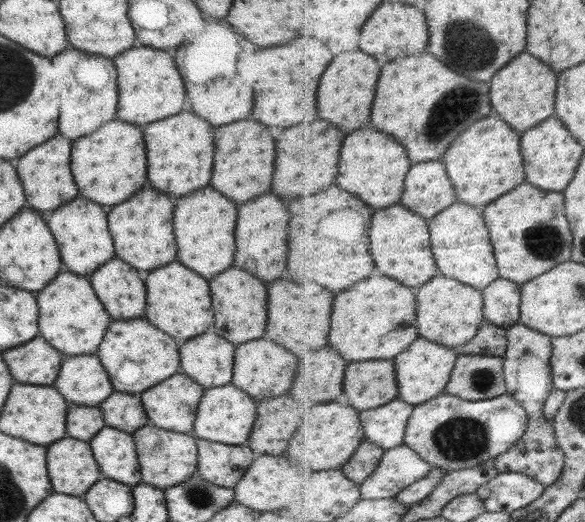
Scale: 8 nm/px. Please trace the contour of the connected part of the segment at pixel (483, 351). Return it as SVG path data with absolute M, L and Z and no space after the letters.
M485 321L478 334L466 345L454 348L460 354L504 357L508 348L508 330Z

